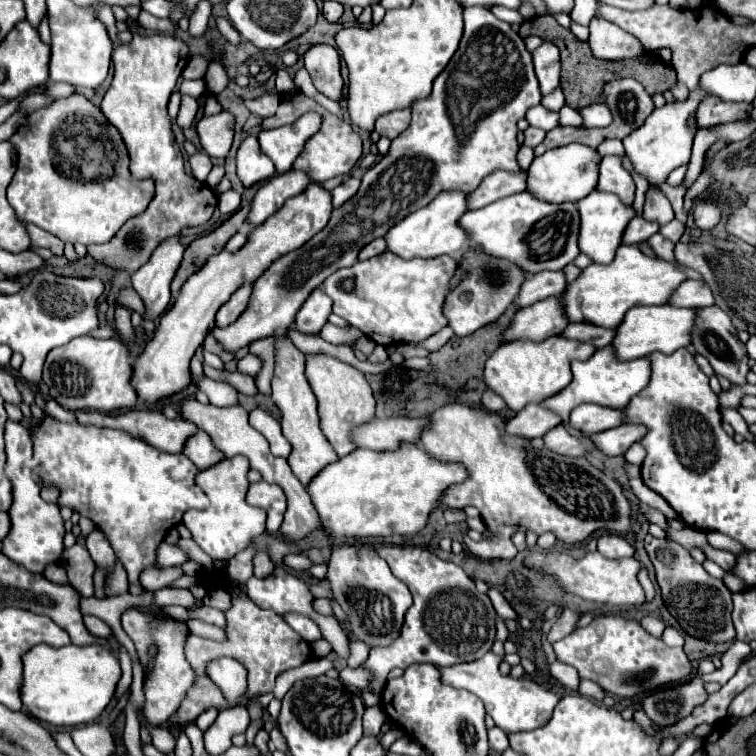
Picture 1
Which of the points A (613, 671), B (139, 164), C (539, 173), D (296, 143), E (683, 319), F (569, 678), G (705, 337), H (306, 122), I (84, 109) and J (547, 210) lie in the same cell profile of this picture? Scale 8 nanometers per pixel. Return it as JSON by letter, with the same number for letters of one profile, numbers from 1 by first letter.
{"A":1,"B":2,"C":3,"D":4,"E":5,"F":6,"G":7,"H":4,"I":8,"J":9}

